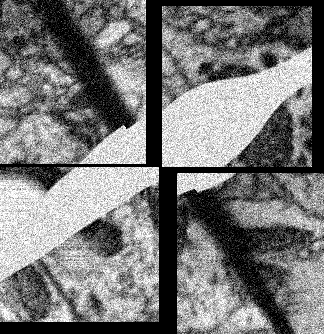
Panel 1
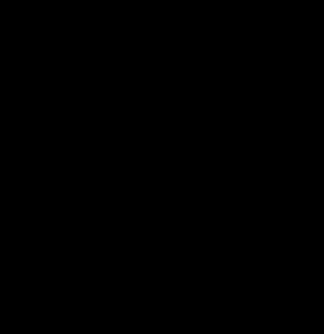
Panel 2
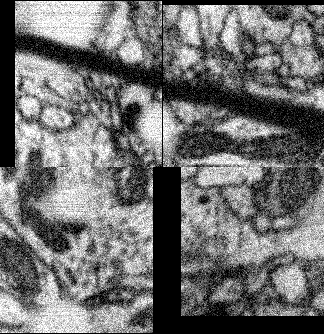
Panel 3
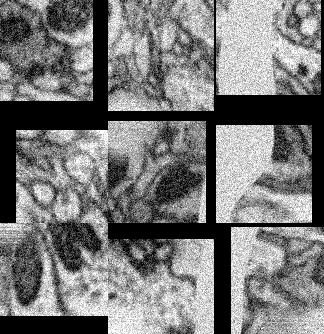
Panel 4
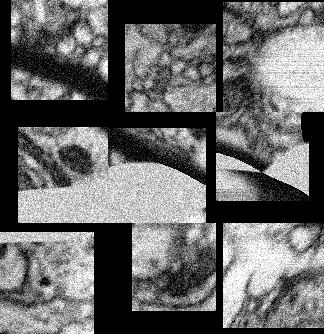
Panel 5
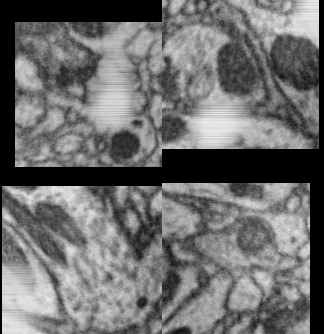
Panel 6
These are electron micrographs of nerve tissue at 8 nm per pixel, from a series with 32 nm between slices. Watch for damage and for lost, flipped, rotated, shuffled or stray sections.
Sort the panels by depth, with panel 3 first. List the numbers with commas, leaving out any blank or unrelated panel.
3, 1, 4, 6, 5

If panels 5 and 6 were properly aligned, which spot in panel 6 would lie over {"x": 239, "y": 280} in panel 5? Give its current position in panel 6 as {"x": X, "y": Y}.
{"x": 219, "y": 293}

